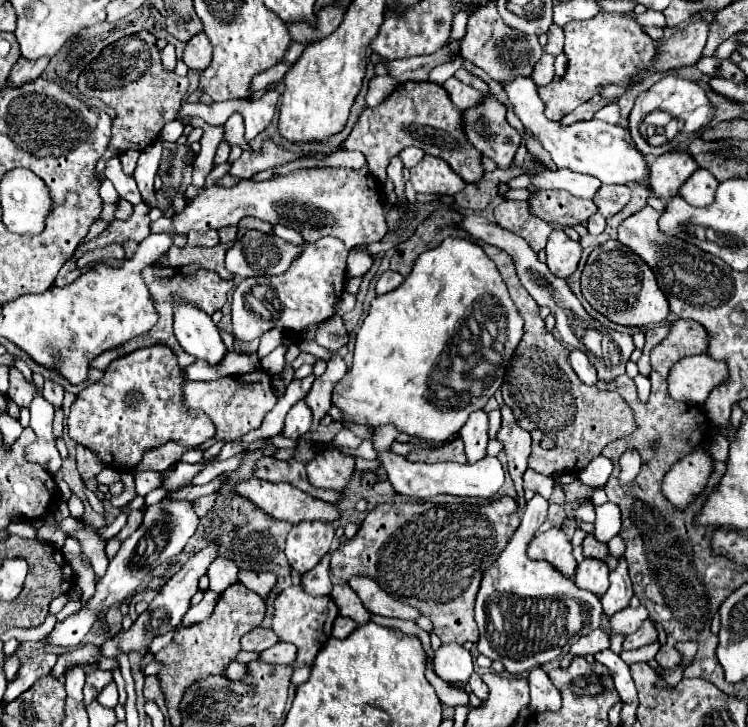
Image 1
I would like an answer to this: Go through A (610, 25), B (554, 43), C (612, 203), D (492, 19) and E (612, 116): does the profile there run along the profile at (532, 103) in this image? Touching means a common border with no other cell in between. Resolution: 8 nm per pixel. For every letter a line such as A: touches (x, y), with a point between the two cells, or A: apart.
A: touches (544, 107)
B: apart
C: touches (613, 184)
D: touches (515, 79)
E: touches (605, 121)

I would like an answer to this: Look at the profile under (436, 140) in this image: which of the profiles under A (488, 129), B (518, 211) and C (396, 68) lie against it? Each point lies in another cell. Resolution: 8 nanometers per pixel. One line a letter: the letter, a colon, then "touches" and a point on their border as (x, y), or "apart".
A: touches (467, 136)
B: apart
C: touches (414, 81)

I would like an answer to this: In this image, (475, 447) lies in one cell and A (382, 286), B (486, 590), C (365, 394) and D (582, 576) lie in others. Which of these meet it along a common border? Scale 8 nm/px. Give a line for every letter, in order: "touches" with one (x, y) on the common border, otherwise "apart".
A: apart
B: apart
C: touches (466, 419)
D: apart

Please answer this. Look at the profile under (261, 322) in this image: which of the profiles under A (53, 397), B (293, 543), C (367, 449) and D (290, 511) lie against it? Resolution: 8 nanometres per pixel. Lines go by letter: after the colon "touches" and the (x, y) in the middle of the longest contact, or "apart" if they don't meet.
A: apart
B: apart
C: apart
D: apart

